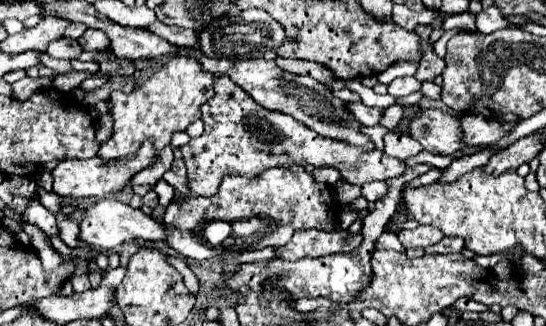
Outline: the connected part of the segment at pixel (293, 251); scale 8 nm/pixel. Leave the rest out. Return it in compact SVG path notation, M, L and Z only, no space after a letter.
M296 230L292 240L284 246L276 246L276 254L282 260L318 258L338 252L354 252L362 242L362 234L350 234L348 230Z

